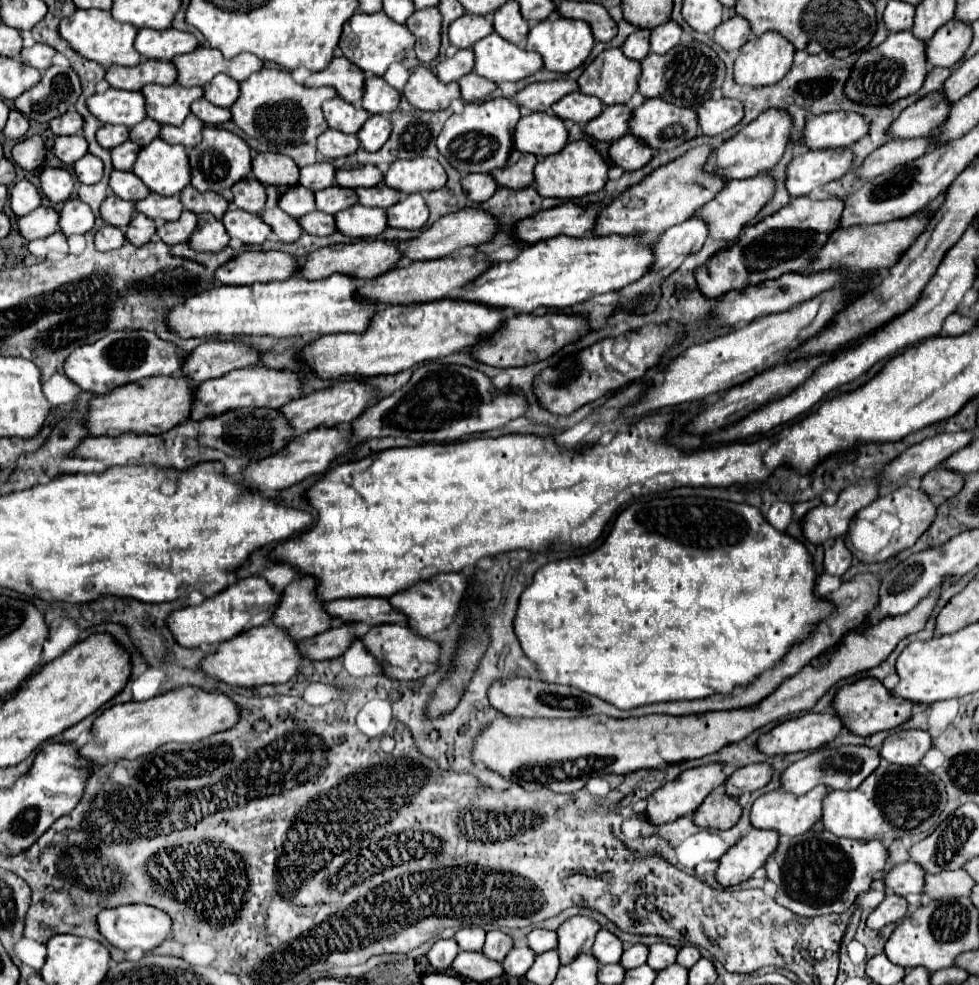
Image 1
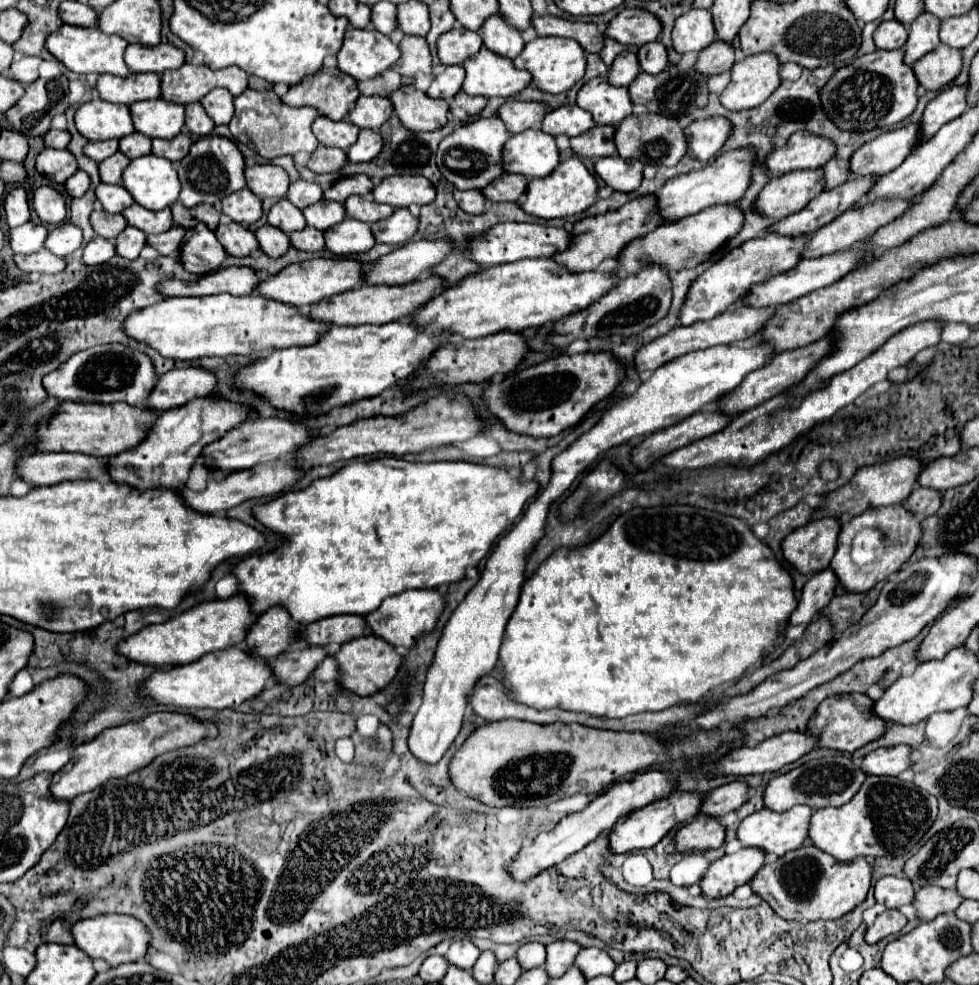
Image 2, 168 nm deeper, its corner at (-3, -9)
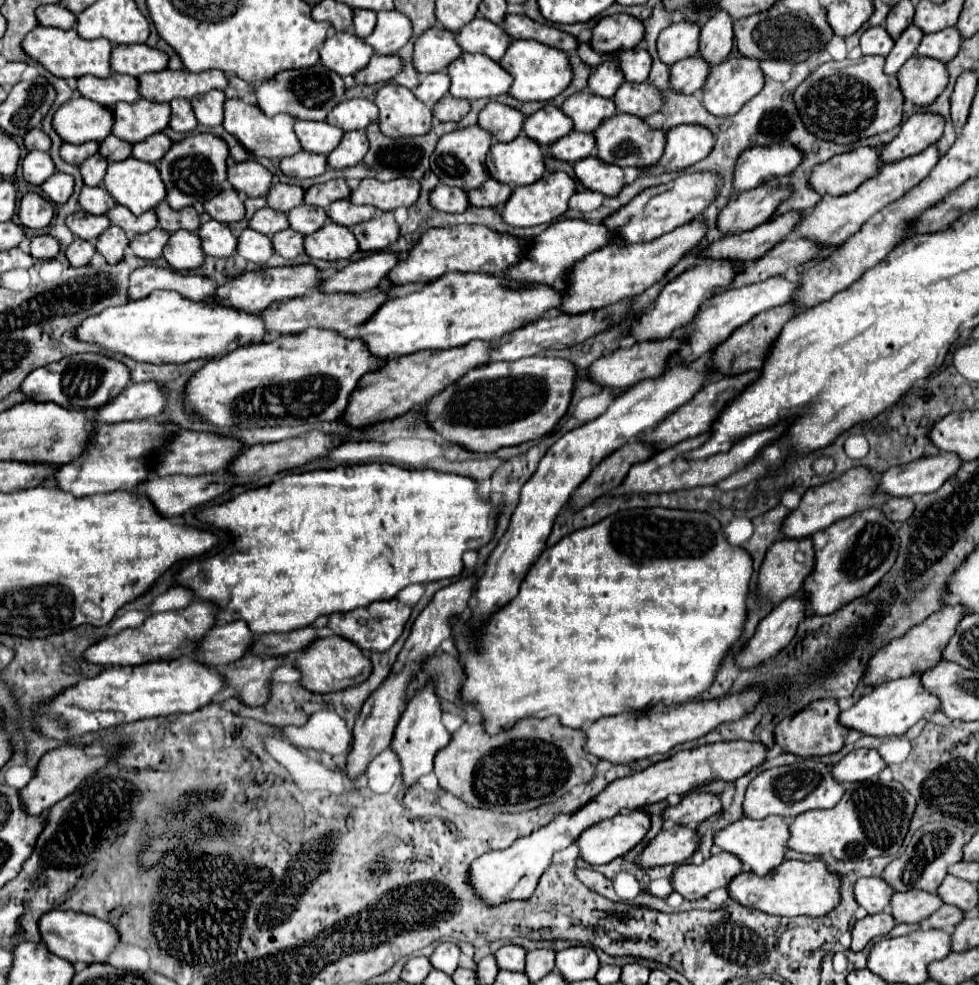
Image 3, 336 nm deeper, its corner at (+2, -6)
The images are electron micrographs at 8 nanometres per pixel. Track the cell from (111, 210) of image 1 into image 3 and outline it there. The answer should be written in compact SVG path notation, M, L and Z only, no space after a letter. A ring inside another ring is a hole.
M78 210L66 218L66 226L70 228L70 232L74 236L94 242L110 224L108 224L106 216L92 216L92 214Z

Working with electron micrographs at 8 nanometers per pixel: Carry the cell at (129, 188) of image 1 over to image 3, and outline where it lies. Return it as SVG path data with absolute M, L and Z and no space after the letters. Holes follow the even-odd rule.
M84 186L80 190L78 204L88 214L104 214L106 210L110 210L112 206L116 206L116 202L110 198L110 194L106 194L104 188L100 188L100 186L98 188Z

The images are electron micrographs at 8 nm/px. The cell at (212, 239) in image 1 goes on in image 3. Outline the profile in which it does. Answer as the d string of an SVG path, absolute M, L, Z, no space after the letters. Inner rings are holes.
M178 230L178 232L170 234L170 240L164 246L162 256L166 258L170 268L176 270L176 272L194 270L204 262L200 238L194 232L188 232L188 230Z

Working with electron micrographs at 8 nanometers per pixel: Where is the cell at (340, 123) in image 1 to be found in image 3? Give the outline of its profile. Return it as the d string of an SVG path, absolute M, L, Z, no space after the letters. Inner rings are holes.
M296 120L294 130L296 130L296 136L300 138L302 150L314 152L314 154L328 154L340 144L344 136L344 132L340 132L336 126L330 126L328 122Z

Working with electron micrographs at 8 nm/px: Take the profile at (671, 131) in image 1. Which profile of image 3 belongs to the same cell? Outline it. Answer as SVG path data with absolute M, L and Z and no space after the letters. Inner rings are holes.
M618 112L612 118L606 118L594 130L594 138L596 138L596 156L602 162L608 162L608 164L614 164L614 166L620 166L620 168L652 166L664 154L664 132L650 128L642 118L636 118L632 114Z

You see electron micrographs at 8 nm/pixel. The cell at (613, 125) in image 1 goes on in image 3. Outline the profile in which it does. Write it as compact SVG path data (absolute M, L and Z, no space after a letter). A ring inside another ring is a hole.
M572 130L564 138L560 138L558 142L550 144L548 156L574 164L574 162L578 162L582 158L588 158L594 148L596 148L596 140L594 140L592 134Z

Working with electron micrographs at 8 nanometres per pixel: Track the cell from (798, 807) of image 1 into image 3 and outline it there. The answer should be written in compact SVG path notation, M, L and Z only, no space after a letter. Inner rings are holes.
M768 816L764 820L752 820L752 818L742 818L736 820L734 824L718 830L714 834L714 844L724 850L734 854L736 858L740 858L740 862L754 872L756 876L766 876L770 874L776 866L780 866L780 862L784 860L784 852L786 852L786 840L788 840L788 822L780 816Z

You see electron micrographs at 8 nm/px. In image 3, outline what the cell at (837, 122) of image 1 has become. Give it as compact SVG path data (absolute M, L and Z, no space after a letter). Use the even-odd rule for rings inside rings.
M788 142L772 146L752 146L744 150L734 166L734 194L752 190L772 178L788 176L802 162L804 154Z

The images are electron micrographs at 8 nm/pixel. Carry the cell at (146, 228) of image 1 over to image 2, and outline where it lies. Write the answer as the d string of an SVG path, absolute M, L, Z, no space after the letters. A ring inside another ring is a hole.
M127 227L123 233L117 235L115 239L115 245L117 245L117 253L121 257L127 257L127 259L137 259L143 245L147 243L147 235L141 233L139 229L133 229L133 227Z

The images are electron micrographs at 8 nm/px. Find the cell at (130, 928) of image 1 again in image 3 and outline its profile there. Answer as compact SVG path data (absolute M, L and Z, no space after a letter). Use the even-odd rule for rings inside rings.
M60 910L46 912L38 922L38 930L40 930L42 942L46 944L46 948L52 954L56 954L72 964L76 964L76 962L84 962L84 964L106 962L112 948L116 948L120 942L120 934L116 932L114 926L110 926L108 922L98 920L94 916L80 914L80 912L60 912Z

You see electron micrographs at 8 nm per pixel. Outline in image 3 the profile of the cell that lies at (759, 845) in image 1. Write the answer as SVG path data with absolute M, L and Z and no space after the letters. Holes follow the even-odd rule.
M726 852L710 856L702 864L680 864L672 872L672 890L686 900L698 900L716 888L724 888L736 874L740 874L740 868L742 862Z

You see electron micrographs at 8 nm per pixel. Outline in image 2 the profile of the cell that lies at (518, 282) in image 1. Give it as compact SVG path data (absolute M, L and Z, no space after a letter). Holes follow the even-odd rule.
M553 257L521 259L515 263L487 267L475 275L467 275L457 285L445 289L425 307L421 307L413 317L413 323L431 333L449 329L451 333L465 339L477 339L501 329L521 331L559 321L569 313L587 309L615 287L617 283L613 273L569 273Z

